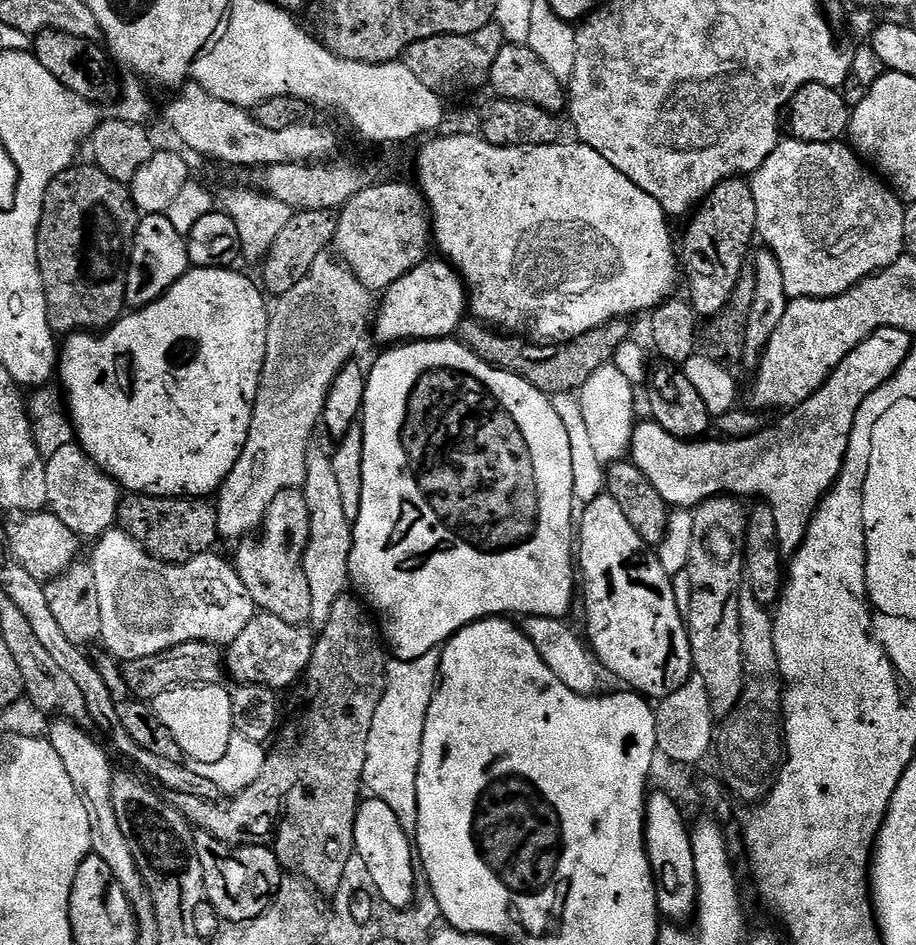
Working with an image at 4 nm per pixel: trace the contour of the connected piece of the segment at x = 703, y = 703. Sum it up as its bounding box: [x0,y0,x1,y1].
[656,674,718,766]

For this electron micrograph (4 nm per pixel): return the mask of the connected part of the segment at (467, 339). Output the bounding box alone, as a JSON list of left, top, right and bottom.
[454,318,630,398]

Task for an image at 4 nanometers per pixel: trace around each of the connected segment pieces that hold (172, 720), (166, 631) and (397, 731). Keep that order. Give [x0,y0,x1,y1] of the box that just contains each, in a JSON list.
[[154,684,238,765],[90,530,258,662],[364,651,441,813]]

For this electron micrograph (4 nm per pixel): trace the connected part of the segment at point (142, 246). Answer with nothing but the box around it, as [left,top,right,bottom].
[126,214,190,310]

